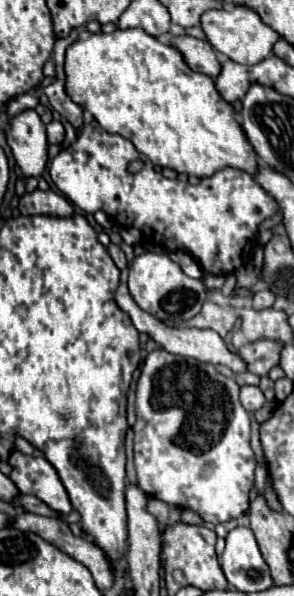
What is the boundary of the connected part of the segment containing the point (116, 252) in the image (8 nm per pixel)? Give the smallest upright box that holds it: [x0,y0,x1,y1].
[107,243,127,275]

